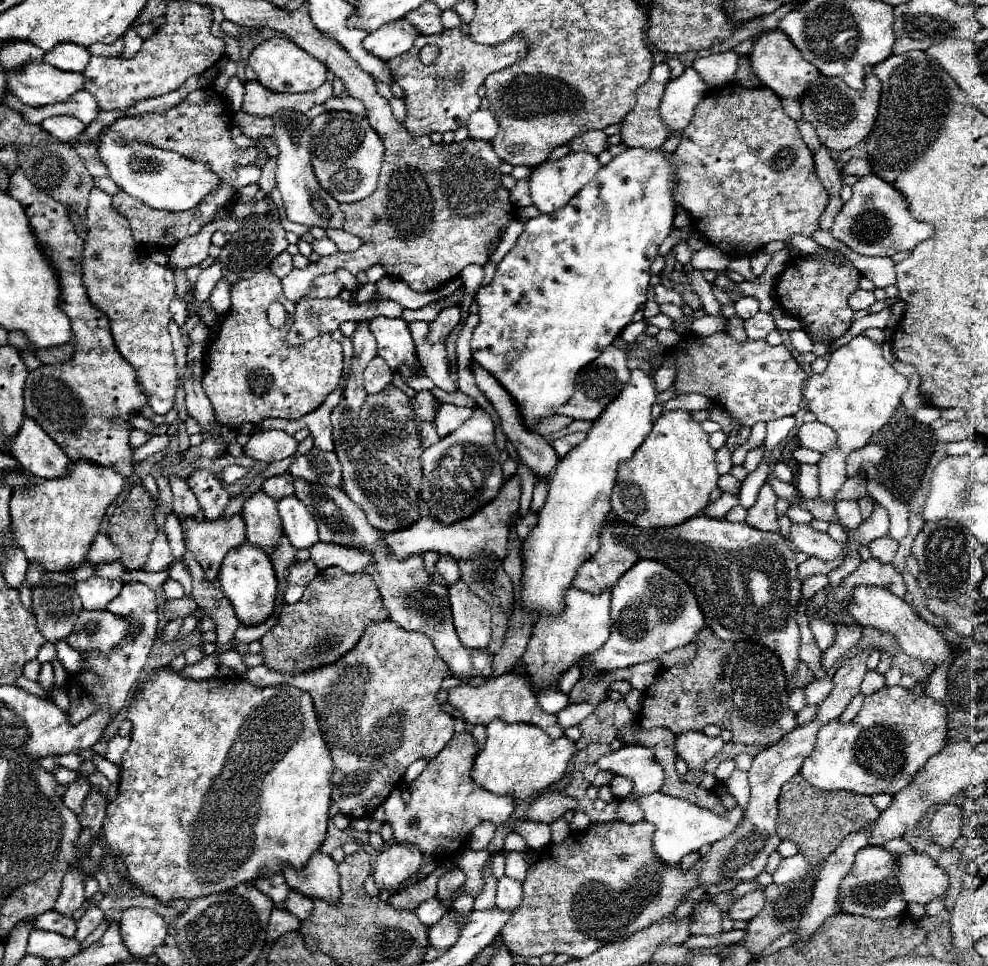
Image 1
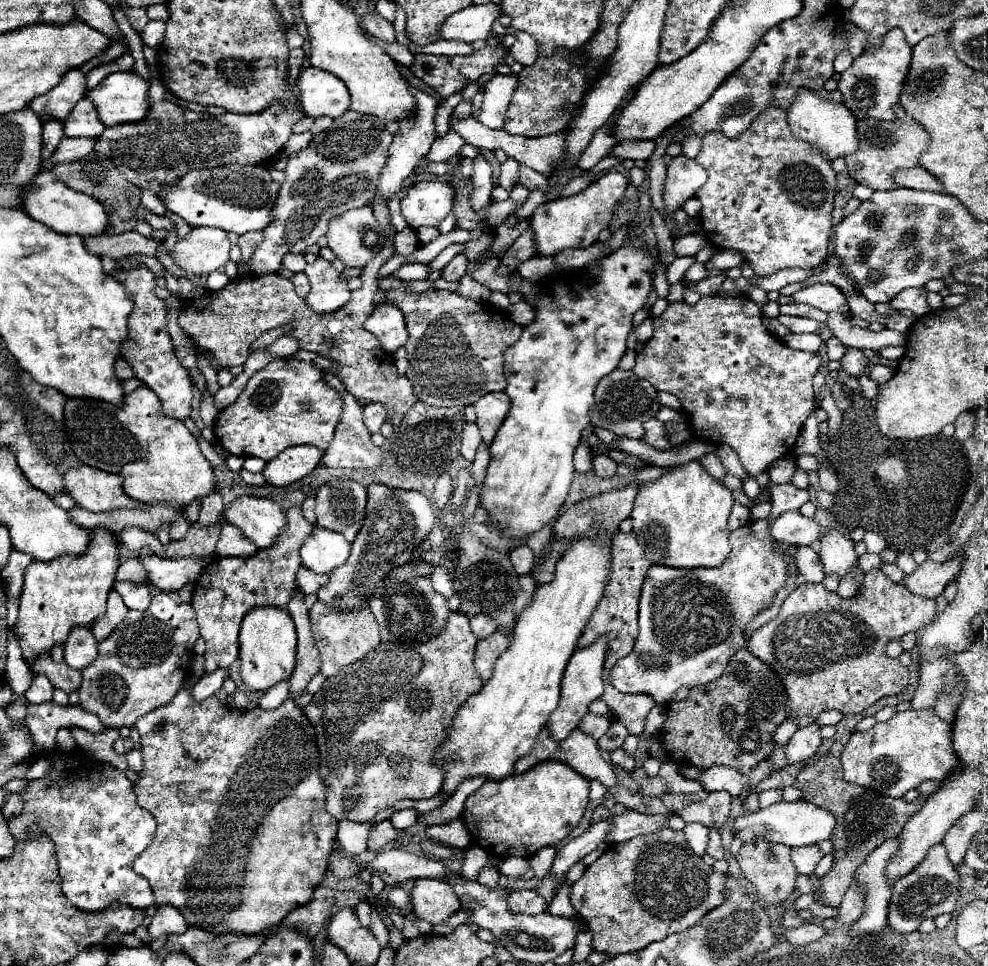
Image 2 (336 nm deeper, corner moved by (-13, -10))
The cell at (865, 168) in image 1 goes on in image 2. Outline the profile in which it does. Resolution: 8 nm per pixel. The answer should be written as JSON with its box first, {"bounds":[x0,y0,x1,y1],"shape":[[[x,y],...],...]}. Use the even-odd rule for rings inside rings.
{"bounds":[893,166,943,192],"shape":[[[915,166],[911,170],[897,170],[893,174],[895,184],[903,186],[903,188],[915,188],[915,190],[931,190],[931,192],[943,192],[943,186],[939,184],[939,180],[931,174],[927,174],[927,170],[923,170],[921,166]]]}

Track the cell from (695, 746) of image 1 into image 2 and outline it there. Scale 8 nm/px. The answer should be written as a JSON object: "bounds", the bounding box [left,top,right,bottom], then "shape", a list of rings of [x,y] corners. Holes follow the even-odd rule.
{"bounds":[680,792,731,826],"shape":[[[709,792],[705,800],[689,804],[680,814],[685,822],[701,822],[705,826],[723,826],[729,816],[731,794],[723,792]]]}

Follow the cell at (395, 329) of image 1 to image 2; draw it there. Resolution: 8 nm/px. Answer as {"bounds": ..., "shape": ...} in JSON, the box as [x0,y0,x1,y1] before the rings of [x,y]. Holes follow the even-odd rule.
{"bounds":[365,306,407,354],"shape":[[[377,306],[367,318],[365,328],[379,340],[383,350],[395,354],[407,342],[407,326],[403,312],[393,306]]]}

